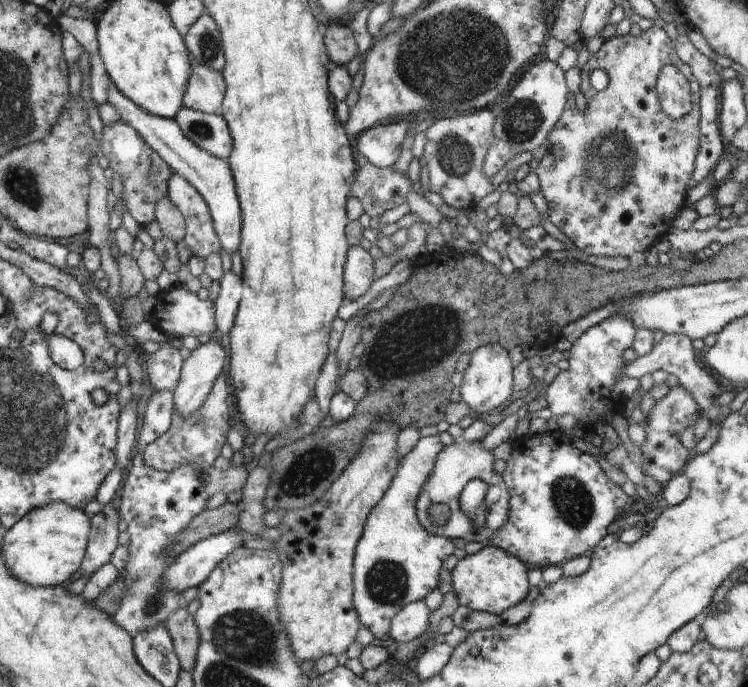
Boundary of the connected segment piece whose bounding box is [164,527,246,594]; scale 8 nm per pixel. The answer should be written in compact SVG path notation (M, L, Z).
M237 527L210 536L176 557L176 562L170 564L164 574L166 588L182 594L188 588L202 584L210 572L228 557L228 554L232 554L236 548L244 547L245 534L240 534L238 531Z

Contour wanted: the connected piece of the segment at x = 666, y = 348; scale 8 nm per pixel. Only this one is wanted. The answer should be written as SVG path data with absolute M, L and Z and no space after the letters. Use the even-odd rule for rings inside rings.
M666 334L658 344L654 345L650 354L645 357L638 357L634 362L626 364L622 374L626 378L638 378L638 380L641 380L646 374L652 375L654 372L661 370L678 378L682 388L686 388L692 394L694 402L698 404L702 412L706 412L706 416L714 426L720 427L720 424L728 418L728 414L731 414L732 411L728 407L720 406L716 402L721 390L713 378L708 375L708 372L705 372L696 364L695 349L690 338L683 335Z

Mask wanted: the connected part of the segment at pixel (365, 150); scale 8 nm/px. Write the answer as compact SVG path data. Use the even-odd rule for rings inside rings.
M407 122L374 126L355 139L354 149L369 164L380 169L389 168L400 158L408 130Z

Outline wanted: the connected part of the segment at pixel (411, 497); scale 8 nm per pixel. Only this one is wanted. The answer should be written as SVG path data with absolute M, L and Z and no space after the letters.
M439 435L420 439L414 449L399 460L390 488L366 516L353 559L352 597L360 623L370 630L377 643L390 640L390 620L404 606L424 601L432 590L441 587L440 570L444 560L454 555L455 545L451 539L424 530L416 509L420 492L426 488L442 448Z

